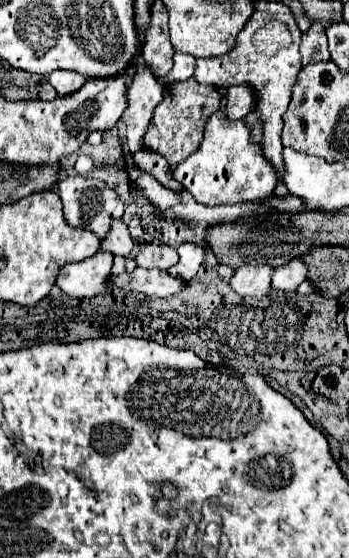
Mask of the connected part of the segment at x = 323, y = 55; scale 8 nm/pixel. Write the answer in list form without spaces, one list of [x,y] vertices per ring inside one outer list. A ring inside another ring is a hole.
[[[313,22],[311,28],[303,34],[301,40],[301,56],[303,56],[303,66],[315,64],[315,62],[327,62],[329,60],[329,50],[327,50],[327,36],[325,28],[321,22]]]

